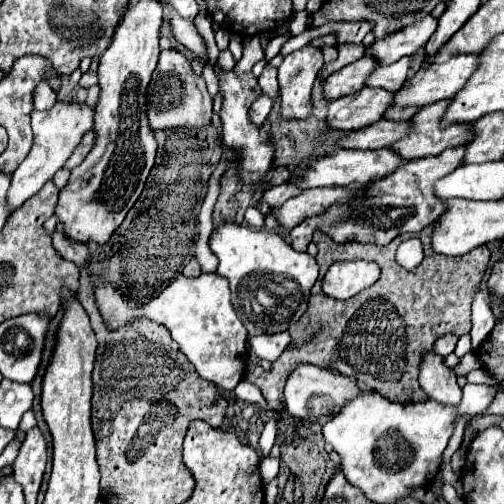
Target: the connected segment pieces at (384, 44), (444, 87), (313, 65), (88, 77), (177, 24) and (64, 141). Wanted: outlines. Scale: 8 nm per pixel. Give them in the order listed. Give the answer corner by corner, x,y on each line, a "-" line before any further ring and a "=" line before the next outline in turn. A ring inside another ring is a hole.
425,16
421,22
413,26
405,26
405,30
399,30
397,34
389,34
389,38
375,40
367,50
365,56
377,58
381,66
393,64
403,56
413,56
419,48
427,44
431,34
437,28
437,20
433,16
=
461,54
443,64
429,64
427,68
417,70
415,76
393,94
391,106
421,108
451,98
463,88
473,70
477,70
477,54
=
305,46
289,56
285,56
279,66
279,86
281,86
281,110
279,118
283,120
303,120
311,114
309,96
311,86
315,84
317,72
323,66
321,50
=
93,58
89,72
85,72
85,74
81,76
81,80
79,80
79,84
81,84
83,88
89,88
89,86
97,84
97,66
99,66
99,58
=
171,10
171,16
169,16
169,24
171,24
171,32
175,36
175,40
179,44
183,44
185,48
189,48
197,60
203,62
203,66
209,64
209,54
207,54
207,44
205,40
199,36
195,24
191,20
185,20
181,18
175,10
=
57,102
49,112
33,112
31,114
31,128
33,128
33,148
29,156
19,164
19,168
11,176
11,186
7,190
7,206
9,212
19,210
27,198
37,194
45,182
49,182
55,172
65,166
67,158
73,154
77,144
81,142
81,136
91,130
93,126
93,106
81,106
81,104
65,104

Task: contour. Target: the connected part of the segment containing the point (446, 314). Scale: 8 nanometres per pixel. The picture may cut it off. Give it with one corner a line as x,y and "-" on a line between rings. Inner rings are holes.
433,224
415,234
417,238
423,238
425,258
413,270
405,270
395,262
397,246
413,234
399,234
387,246
361,242
347,242
343,246
337,246
331,238
317,232
313,236
313,242
319,248
319,278
311,290
307,312
297,324
289,328
295,346
283,352
279,360
272,362
269,372
263,372
260,365
248,366
244,379
255,382
257,378
259,390
263,392
265,400
271,404
271,408
277,410
284,405
285,378
299,364
315,364
355,378
359,386
375,390
377,394
383,394
393,402
425,402
427,396
417,382
421,354
429,350
433,342
443,334
453,332
457,336
463,336
471,332
471,302
481,286
481,278
489,264
487,246
477,246
463,256
443,256
433,252
431,232
-
341,260
377,262
381,268
381,278
377,280
377,284
349,300
341,302
329,298
321,290
321,280
327,268
333,262

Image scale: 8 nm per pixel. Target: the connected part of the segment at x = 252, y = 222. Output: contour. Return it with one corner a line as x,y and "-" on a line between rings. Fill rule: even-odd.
249,206
247,210
245,210
245,222
253,228
261,228
263,226
263,214
255,208
255,206

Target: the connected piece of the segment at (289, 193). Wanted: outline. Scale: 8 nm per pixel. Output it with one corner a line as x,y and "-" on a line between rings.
286,182
285,184
280,184
272,187
270,190
266,191
259,203
268,203
271,208
280,206
286,202
289,198
295,197
303,192
297,186
291,184
291,182

